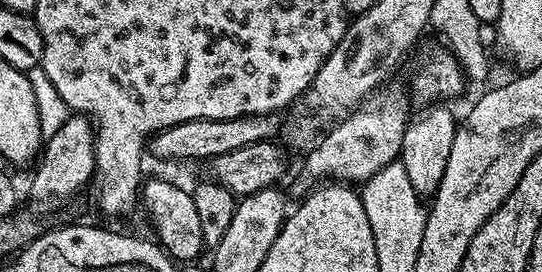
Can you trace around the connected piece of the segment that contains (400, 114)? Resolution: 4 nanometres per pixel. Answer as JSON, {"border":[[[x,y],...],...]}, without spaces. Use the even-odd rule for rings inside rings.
{"border":[[[394,84],[379,88],[349,117],[325,130],[323,137],[326,138],[307,155],[306,162],[294,181],[295,198],[305,197],[311,189],[323,184],[327,179],[334,183],[364,183],[372,179],[376,171],[401,158],[404,131],[408,124],[406,115],[409,109],[412,109],[412,101],[403,86],[402,90]]]}

